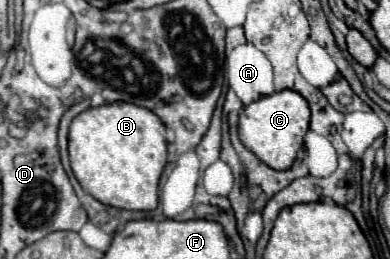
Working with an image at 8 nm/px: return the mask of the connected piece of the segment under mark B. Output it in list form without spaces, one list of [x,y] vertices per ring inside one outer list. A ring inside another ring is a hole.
[[[104,103],[90,107],[70,123],[70,165],[86,193],[100,203],[152,211],[158,203],[158,181],[166,165],[166,127],[146,107],[134,103]]]

